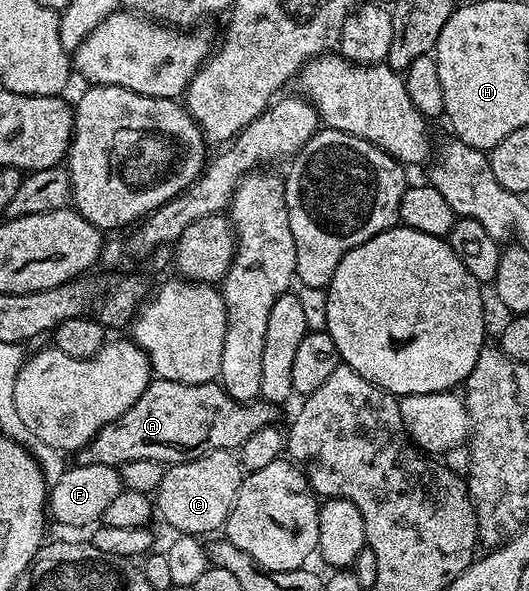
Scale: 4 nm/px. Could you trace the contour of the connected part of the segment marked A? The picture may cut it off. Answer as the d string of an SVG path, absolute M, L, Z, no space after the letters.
M152 379L151 385L109 426L100 430L93 439L87 443L86 448L80 448L77 453L78 463L81 464L113 464L121 466L125 462L133 462L137 458L153 458L163 461L164 465L180 464L186 460L192 460L203 456L206 452L213 450L225 450L226 448L238 450L245 442L257 434L266 424L275 424L278 421L280 409L276 405L266 402L252 402L242 404L233 398L223 389L222 384L212 382L210 384L182 384L172 380Z

